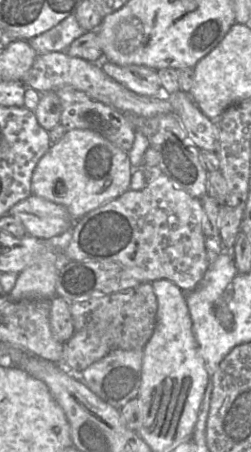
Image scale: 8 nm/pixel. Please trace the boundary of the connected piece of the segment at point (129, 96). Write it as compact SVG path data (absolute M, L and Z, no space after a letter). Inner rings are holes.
M66 51L38 54L33 65L24 76L22 83L39 93L55 91L63 86L71 86L84 92L91 99L102 102L123 113L134 113L144 117L152 117L173 111L162 86L155 96L137 94L108 76L100 67L102 60L103 57L100 57L97 62L89 62L82 58L72 57Z

